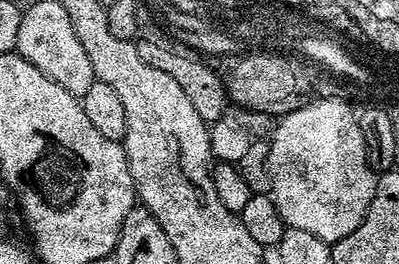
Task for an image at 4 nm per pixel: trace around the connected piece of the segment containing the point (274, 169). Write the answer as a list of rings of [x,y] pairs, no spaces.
[[[331,97],[281,116],[268,141],[270,196],[285,226],[335,243],[364,221],[374,199],[377,174],[366,159],[357,114],[344,99]]]

